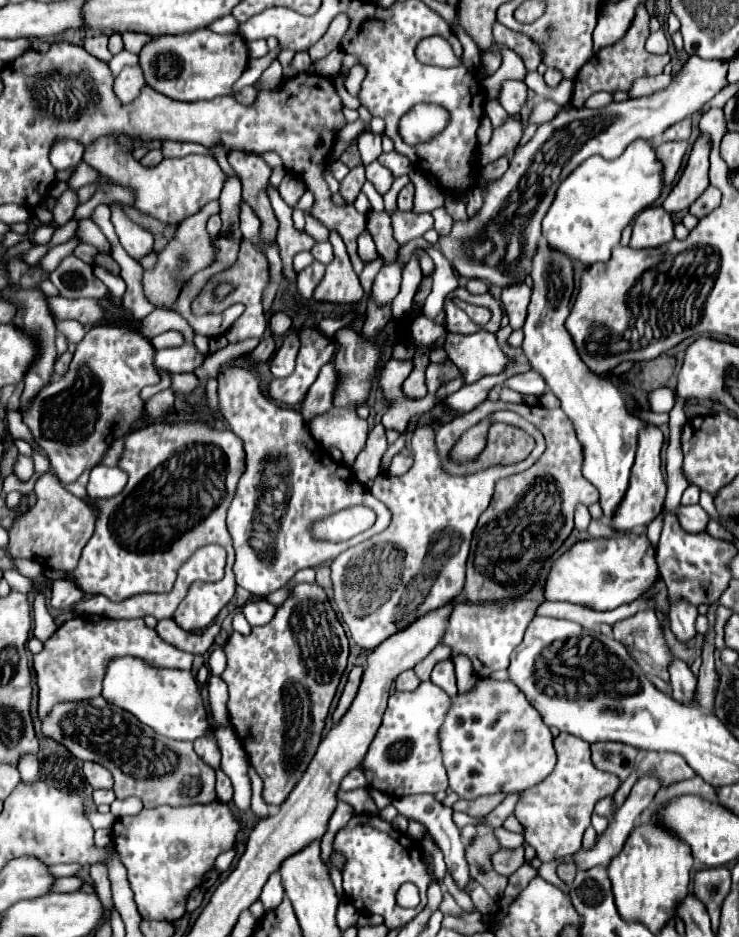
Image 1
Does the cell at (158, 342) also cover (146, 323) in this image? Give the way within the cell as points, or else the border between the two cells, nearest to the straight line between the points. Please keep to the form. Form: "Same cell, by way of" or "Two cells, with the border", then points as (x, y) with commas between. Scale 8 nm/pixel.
Two cells, with the border (150, 339), (155, 338), (155, 336), (158, 336), (163, 332), (168, 332), (169, 330), (175, 329), (183, 333), (186, 343)

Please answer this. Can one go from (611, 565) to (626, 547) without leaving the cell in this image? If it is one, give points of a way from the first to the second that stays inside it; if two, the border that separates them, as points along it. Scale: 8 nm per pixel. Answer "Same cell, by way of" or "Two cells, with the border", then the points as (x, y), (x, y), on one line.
Same cell, by way of (618, 556)

